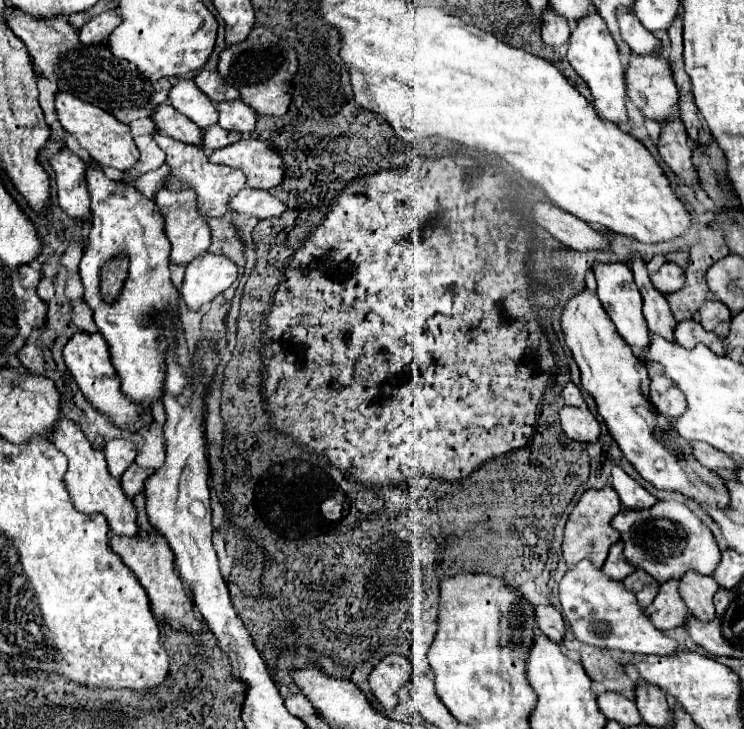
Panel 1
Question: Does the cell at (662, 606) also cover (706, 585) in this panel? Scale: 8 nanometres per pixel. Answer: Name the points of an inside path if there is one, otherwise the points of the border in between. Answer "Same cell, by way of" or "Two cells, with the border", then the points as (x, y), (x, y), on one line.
Two cells, with the border (680, 579), (679, 593), (680, 596), (683, 597), (684, 602), (688, 605), (688, 610), (690, 611), (691, 615)

